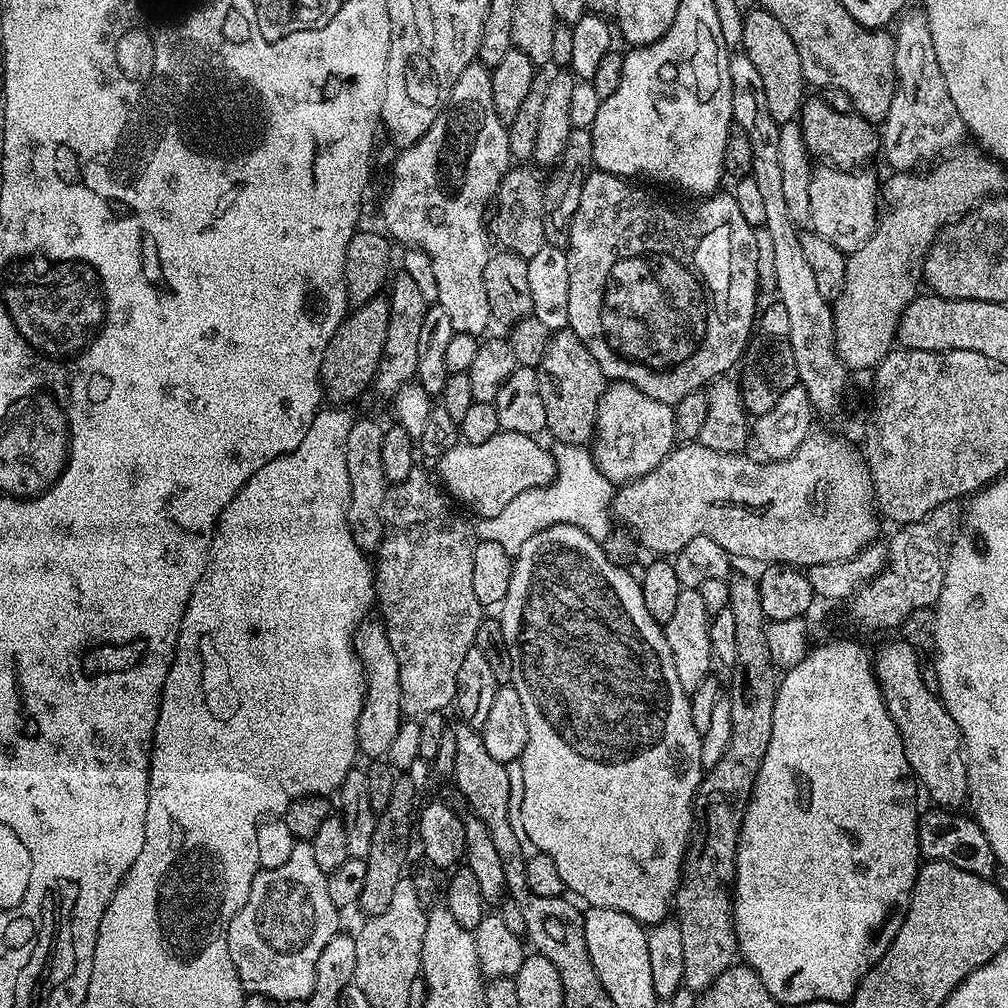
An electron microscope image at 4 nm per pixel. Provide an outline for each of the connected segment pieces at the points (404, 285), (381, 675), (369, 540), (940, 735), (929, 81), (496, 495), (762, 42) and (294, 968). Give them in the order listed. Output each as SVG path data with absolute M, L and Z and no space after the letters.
M403 270L397 271L390 280L387 289L388 325L386 326L386 346L380 359L380 369L376 372L374 388L388 398L396 393L416 376L418 366L418 338L421 337L422 322L425 321L429 308L426 298L422 298L422 290L418 290L414 278Z
M365 619L354 637L354 647L366 673L364 689L364 705L358 714L356 727L356 747L368 758L383 757L394 742L394 734L398 734L402 723L400 706L400 671L398 658L394 658L394 650L390 646L388 631L379 619Z
M357 419L346 438L346 470L350 474L350 502L348 503L348 529L354 542L362 550L375 550L384 537L384 500L390 485L382 470L382 438L385 429L372 420Z
M896 638L896 641L893 644L888 644L880 653L875 653L874 656L874 671L876 674L876 681L880 683L880 691L884 694L884 701L886 702L886 710L890 714L890 718L894 722L894 726L898 726L898 734L902 738L902 750L906 754L906 762L912 768L912 775L918 781L919 787L924 788L928 791L928 796L933 800L933 805L939 806L944 810L956 810L961 806L960 803L965 803L968 800L968 765L964 759L964 741L960 739L960 731L958 726L954 722L954 718L950 718L950 714L944 708L944 702L940 699L939 695L935 691L932 692L928 689L928 684L924 681L924 676L920 673L920 660L921 657L918 655L918 652L913 645L905 643L903 639Z
M905 11L895 25L896 93L888 116L882 121L882 156L896 172L915 169L916 156L939 157L959 149L966 140L962 114L958 114L958 106L954 106L954 98L950 98L950 90L946 90L942 66L938 66L938 54L934 54L928 17L923 11L912 11Z
M500 431L494 438L477 444L458 443L438 461L438 480L449 497L469 504L477 517L493 516L502 510L518 494L548 487L556 479L556 457L540 445L539 439L526 434Z
M759 6L745 11L742 34L746 54L750 54L750 62L754 62L754 67L762 77L770 118L774 118L778 125L795 121L804 104L806 81L802 74L802 58L798 58L798 46L794 46L794 38L786 34L786 26L782 26L782 22L774 18L774 14Z
M297 842L294 850L290 850L290 858L286 858L282 866L257 872L250 898L242 906L242 910L238 910L228 927L230 958L238 970L238 978L245 993L268 996L277 1002L307 1001L314 990L318 958L322 958L326 942L330 942L330 938L334 938L341 931L340 916L341 909L336 908L334 902L330 902L328 878L314 860L311 843Z

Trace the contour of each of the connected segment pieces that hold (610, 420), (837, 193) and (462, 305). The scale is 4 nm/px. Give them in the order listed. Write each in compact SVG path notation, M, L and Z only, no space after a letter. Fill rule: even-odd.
M612 382L605 387L598 404L596 435L590 451L608 480L631 482L642 479L667 458L676 443L673 405L642 394L642 390L633 384Z
M835 166L817 167L812 173L810 182L810 216L811 227L826 242L834 242L841 252L851 254L856 248L860 248L872 237L872 231L878 223L878 211L876 212L876 192L878 196L878 184L868 170L845 170Z
M474 62L470 66L466 66L466 70L462 70L462 74L458 74L458 82L454 86L454 90L450 94L450 98L448 99L448 104L443 108L443 110L440 111L438 114L438 118L434 118L434 122L430 126L430 130L426 130L426 134L424 137L422 137L420 140L415 140L413 144L401 147L399 149L400 153L396 156L396 161L392 164L392 185L388 188L388 193L384 196L384 224L383 227L385 229L392 228L396 224L396 216L404 216L400 220L400 225L396 228L396 236L398 239L401 240L402 243L408 244L404 246L415 246L417 249L423 250L427 252L428 259L432 262L432 269L434 270L434 278L438 282L438 304L444 310L446 310L446 313L450 314L450 321L453 323L453 330L454 332L465 332L466 334L474 334L475 336L479 337L481 334L484 334L483 332L487 330L488 328L488 320L491 321L493 319L492 311L490 310L490 302L486 302L486 286L482 282L482 274L486 270L486 262L488 261L489 255L490 255L490 247L488 248L488 240L490 244L490 236L489 233L486 231L486 224L484 228L484 211L489 208L490 205L493 203L494 197L497 192L500 190L500 183L502 182L502 178L504 175L508 172L510 165L513 163L512 155L510 154L510 146L508 145L508 130L505 124L505 121L500 119L500 115L498 114L498 110L494 110L494 93L490 90L490 84L492 82L492 74L489 68L485 66L485 64L481 64L479 62Z

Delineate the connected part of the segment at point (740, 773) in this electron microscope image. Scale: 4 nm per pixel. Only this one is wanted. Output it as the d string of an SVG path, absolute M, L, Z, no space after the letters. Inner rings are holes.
M729 575L728 609L734 614L734 646L736 657L730 669L732 693L730 693L730 746L722 754L718 766L707 769L704 779L696 791L692 805L694 831L684 856L684 867L680 869L680 886L674 897L674 919L682 934L682 974L683 987L693 994L699 994L710 987L720 975L737 963L736 923L732 921L732 889L736 882L736 851L740 841L740 831L744 825L744 815L748 800L762 770L762 758L766 758L766 746L770 746L770 734L774 730L774 702L778 687L778 669L773 664L767 646L766 621L762 610L760 585L748 576Z

